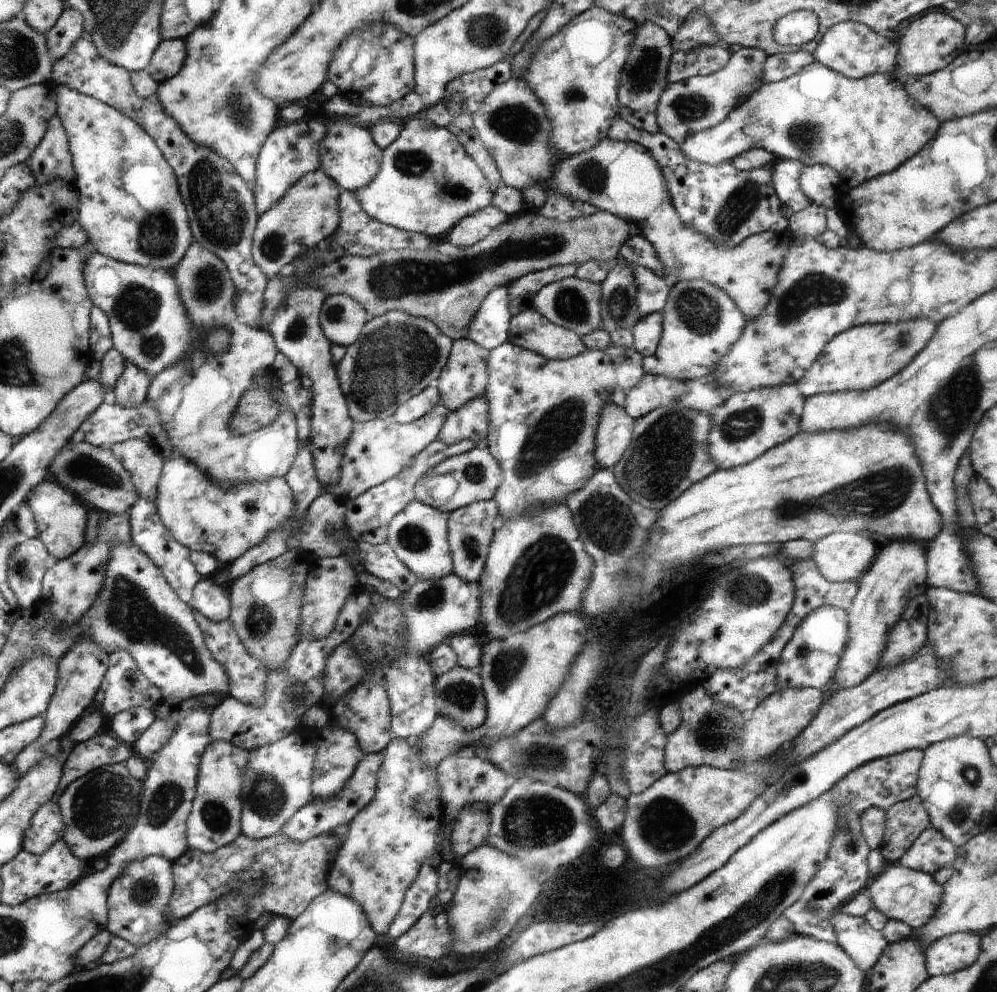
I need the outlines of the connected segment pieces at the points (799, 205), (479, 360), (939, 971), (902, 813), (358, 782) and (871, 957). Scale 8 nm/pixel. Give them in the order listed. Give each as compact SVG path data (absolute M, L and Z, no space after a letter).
M779 159L772 163L772 186L782 204L790 206L794 213L804 210L811 203L800 186L803 168L800 161L788 159Z
M456 339L454 348L435 385L440 391L440 402L451 411L461 409L467 402L485 396L489 379L487 358L489 352L472 339Z
M963 932L935 940L925 951L930 976L942 976L968 968L980 954L981 936Z
M917 794L905 801L894 803L886 811L884 838L878 850L888 863L896 864L920 833L932 824Z
M384 752L370 753L365 755L359 762L353 776L344 786L344 790L334 800L321 801L315 799L304 805L282 830L278 832L288 838L297 841L305 841L319 834L334 832L345 827L373 798L377 789L377 776L384 760Z
M844 913L831 916L837 944L864 972L876 964L888 941L881 931L872 928L864 917L853 917Z

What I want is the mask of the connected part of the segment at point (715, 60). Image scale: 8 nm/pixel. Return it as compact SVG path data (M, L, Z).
M702 45L689 51L673 51L669 60L667 82L682 82L696 75L709 75L722 70L732 51L720 45Z

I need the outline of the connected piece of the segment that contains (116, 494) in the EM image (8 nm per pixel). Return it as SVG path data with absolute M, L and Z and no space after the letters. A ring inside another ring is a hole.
M71 441L70 444L63 446L56 456L51 466L51 474L62 487L71 491L86 508L91 510L104 510L113 515L126 515L140 499L131 474L116 458L116 454L110 447L97 447L89 442Z

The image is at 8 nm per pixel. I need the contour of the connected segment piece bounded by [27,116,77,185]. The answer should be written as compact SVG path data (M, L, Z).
M58 116L51 118L45 136L32 151L27 163L38 180L38 185L48 184L55 178L71 183L76 181L70 142Z

